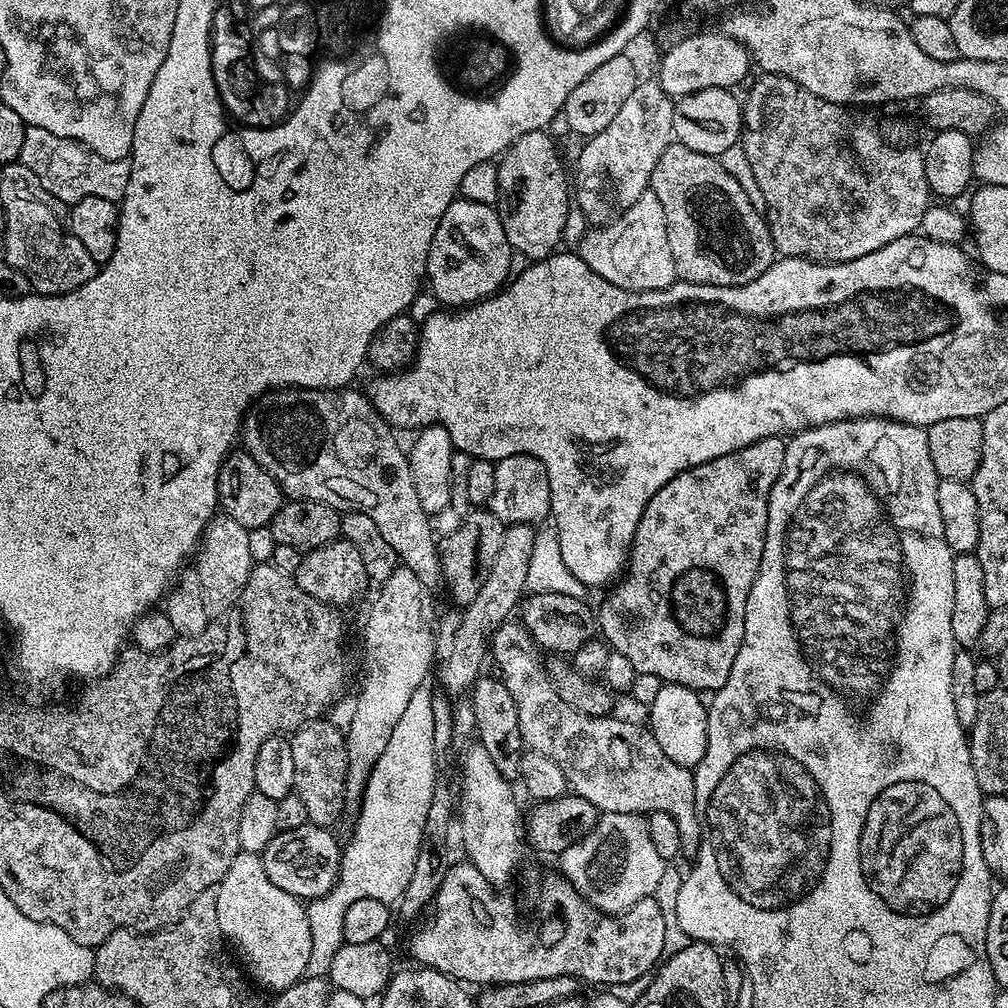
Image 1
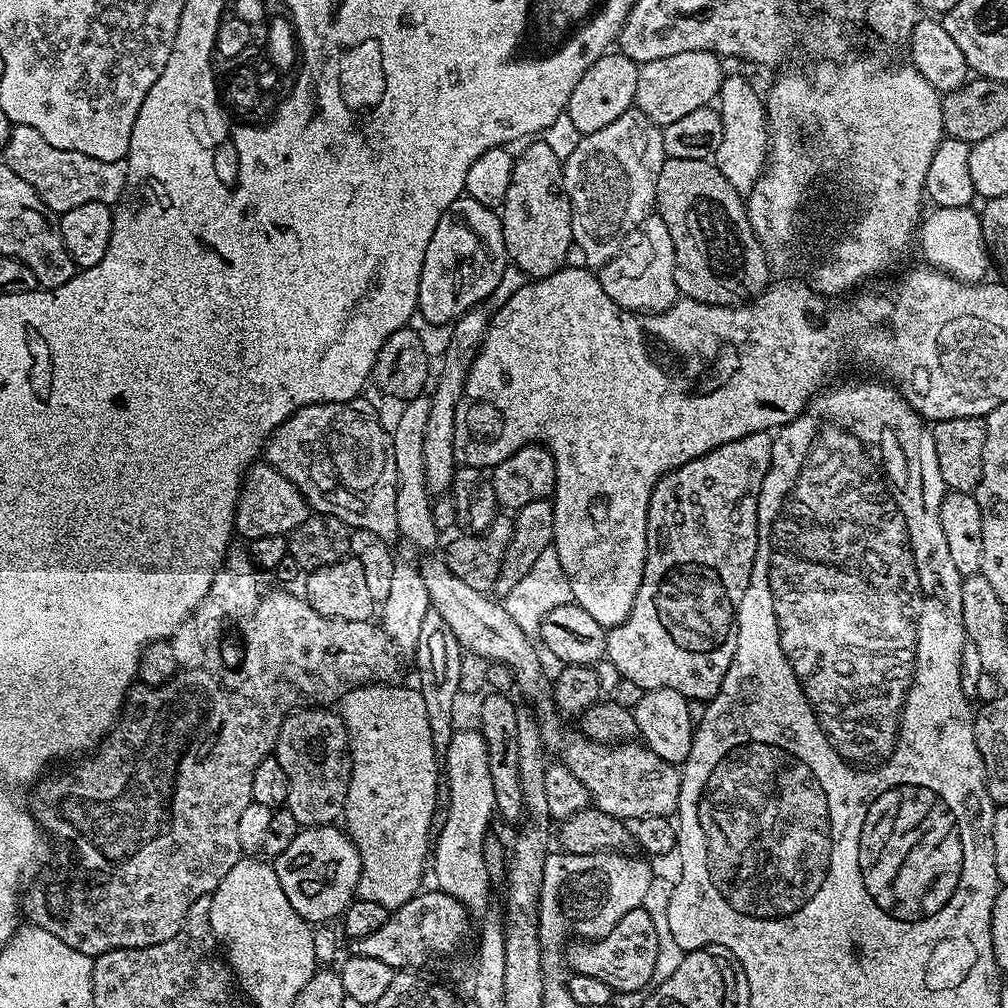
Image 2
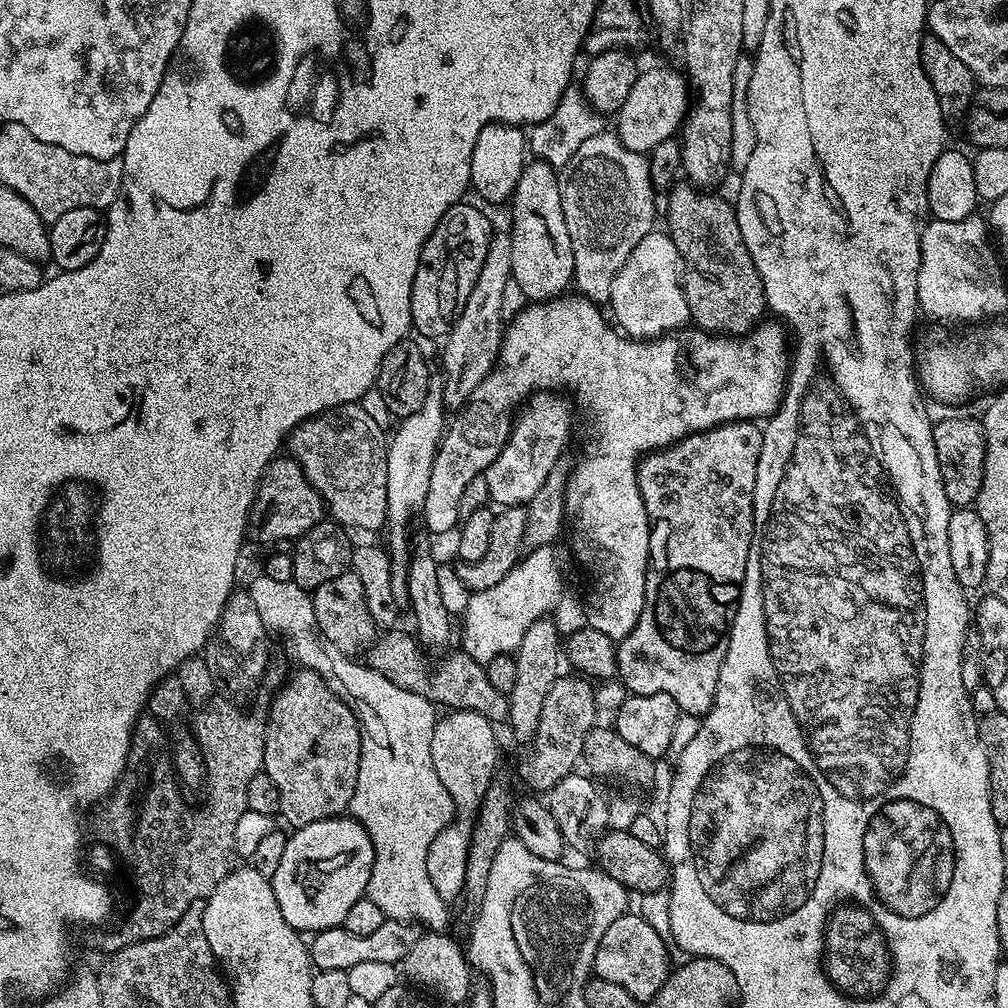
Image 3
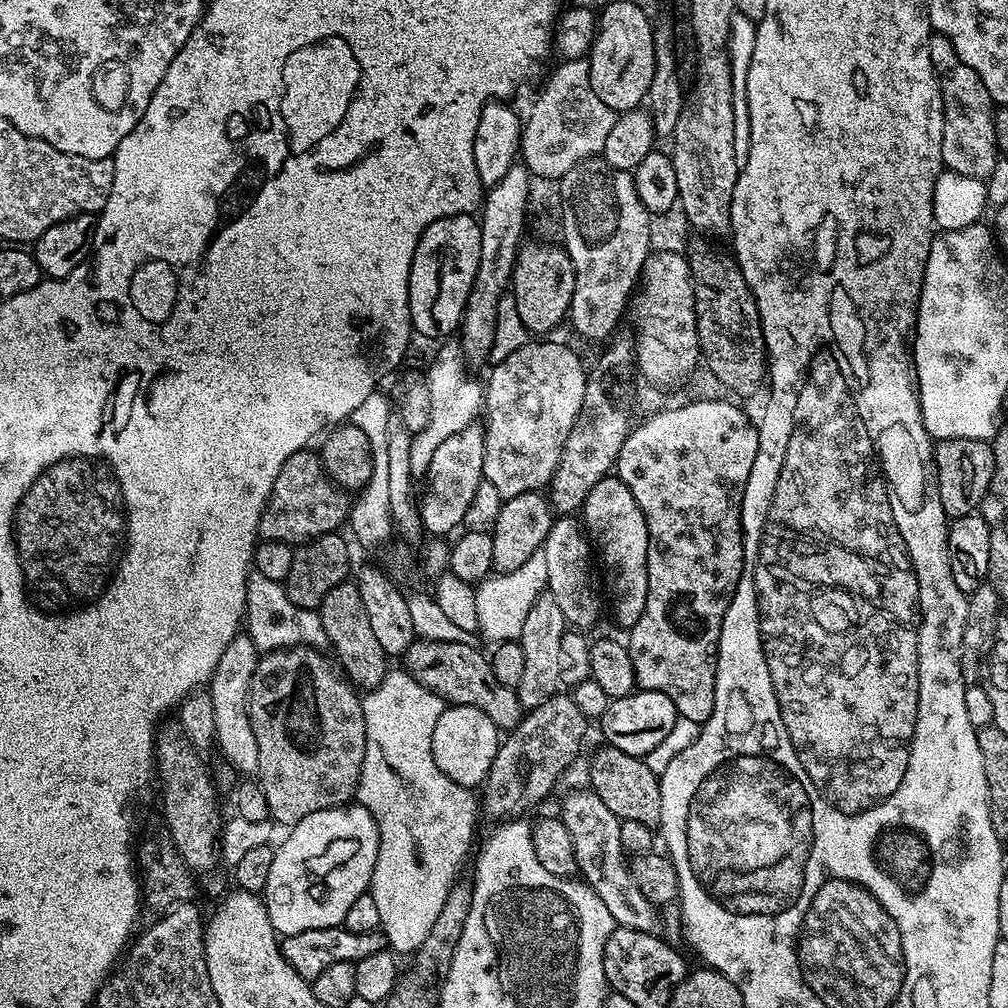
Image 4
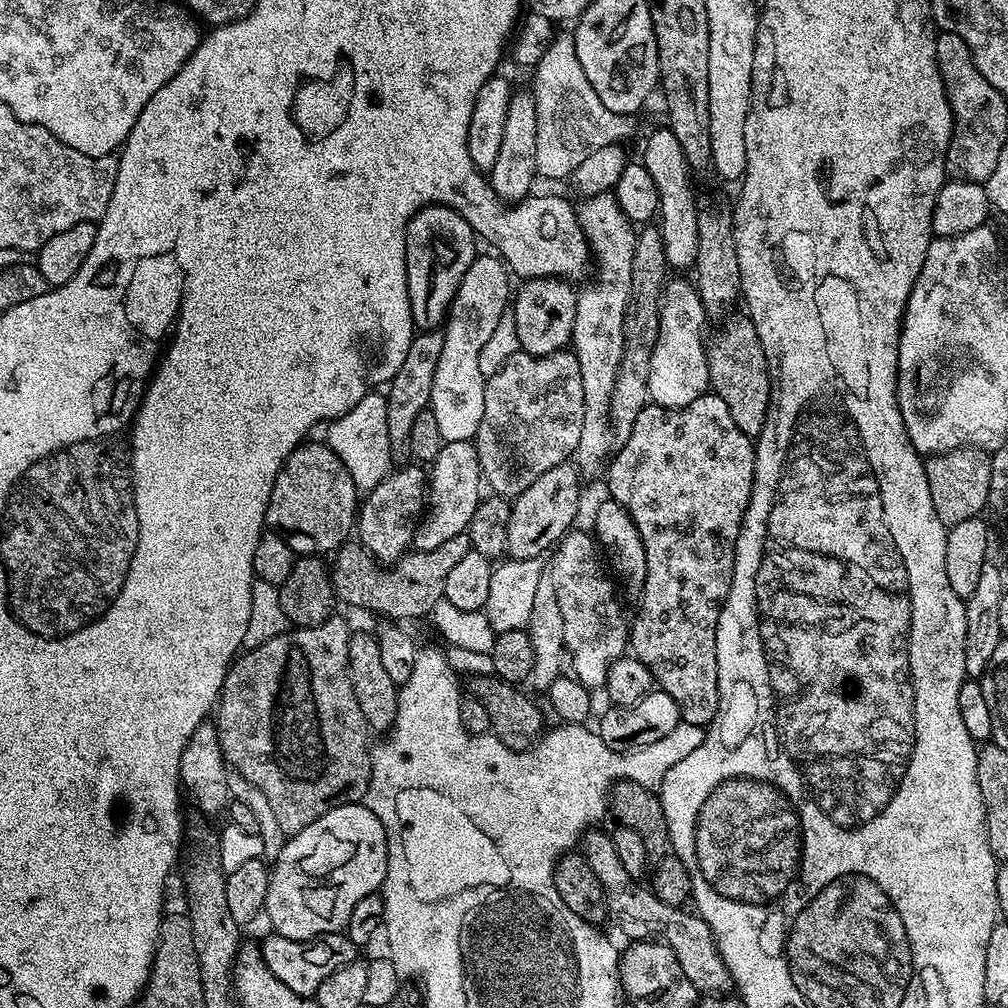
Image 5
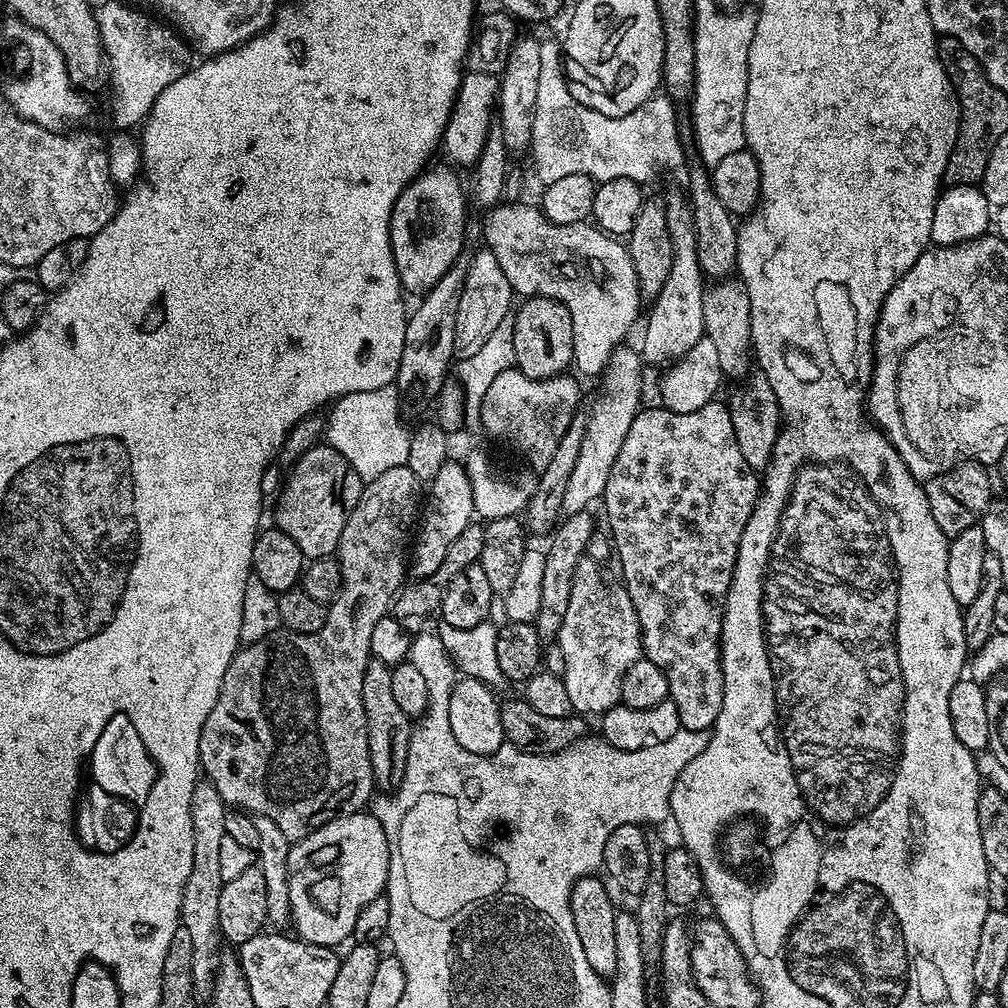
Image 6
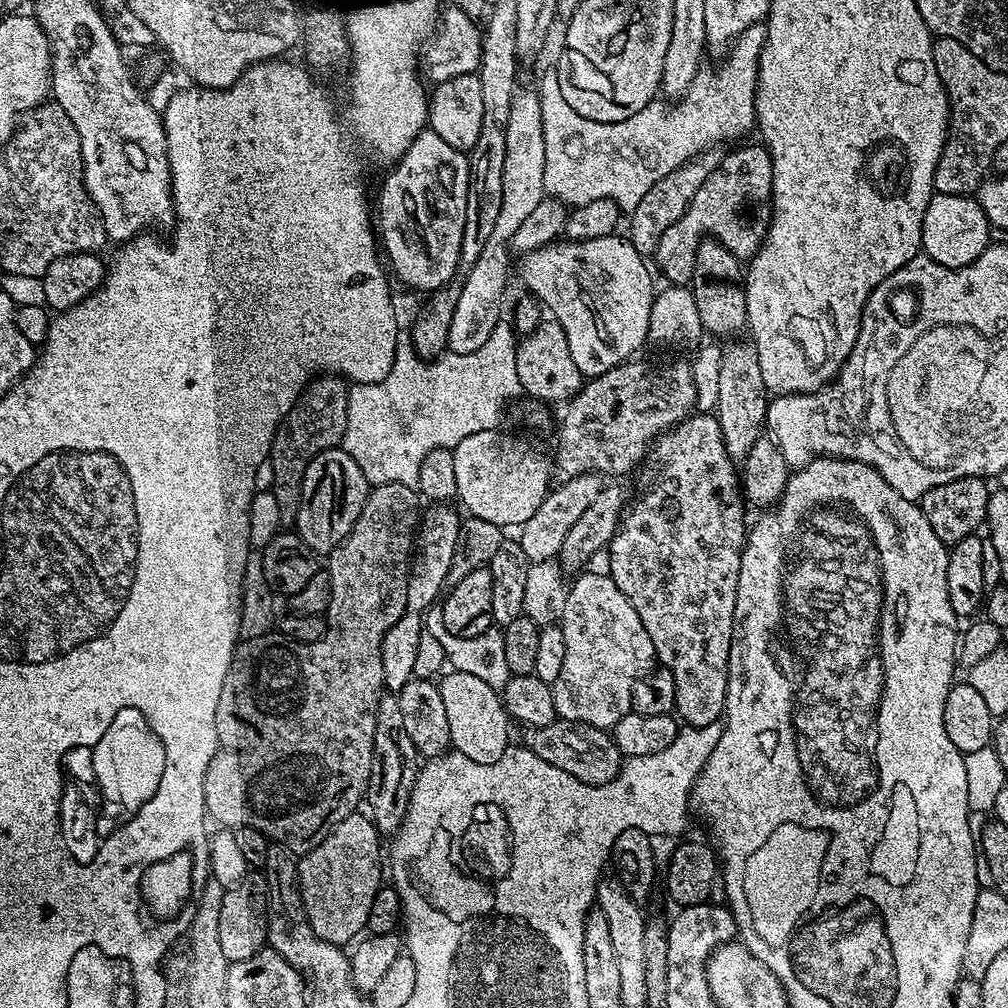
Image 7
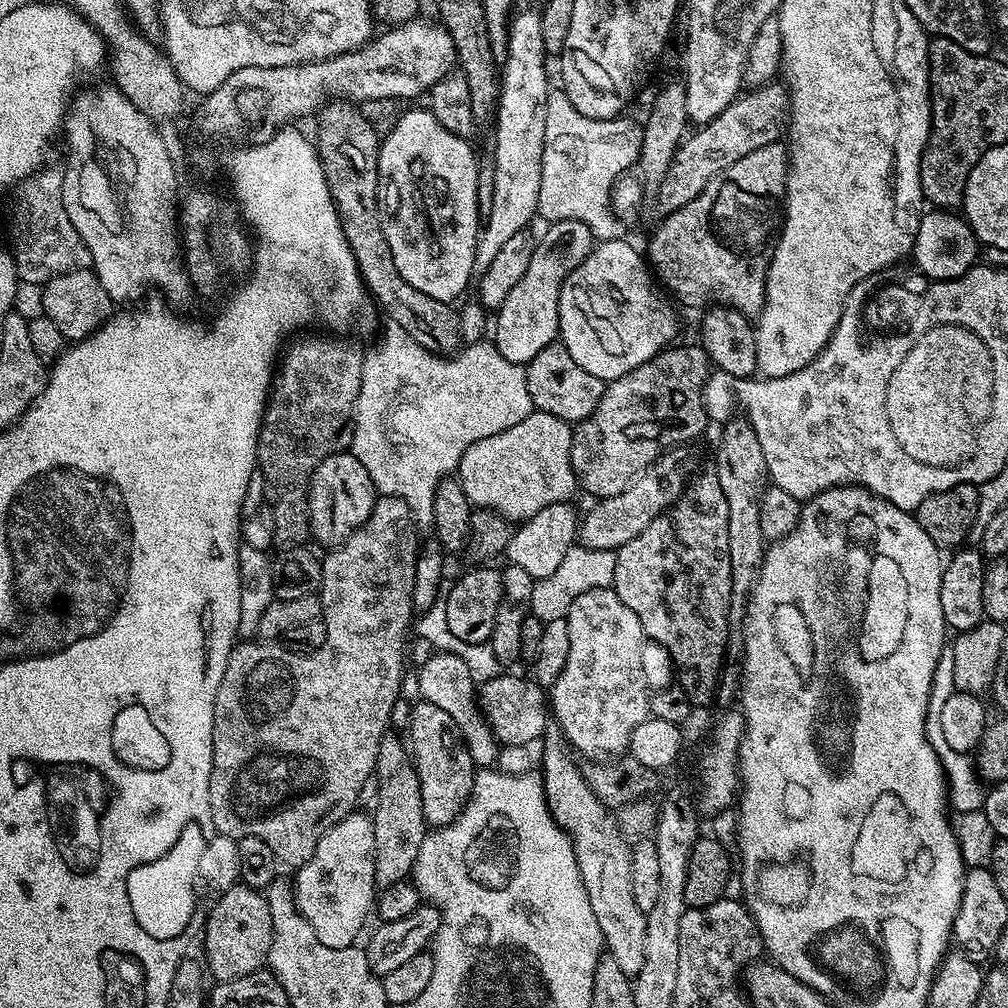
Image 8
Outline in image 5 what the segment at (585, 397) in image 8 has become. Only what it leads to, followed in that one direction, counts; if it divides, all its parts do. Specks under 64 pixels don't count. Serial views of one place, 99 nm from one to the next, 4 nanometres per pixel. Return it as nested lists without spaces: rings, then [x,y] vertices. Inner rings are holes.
[[[543,276],[533,280],[524,280],[521,288],[514,292],[514,311],[518,326],[518,342],[520,351],[531,356],[549,356],[569,347],[574,330],[574,310],[576,309],[577,289],[567,280],[559,280],[553,276]]]

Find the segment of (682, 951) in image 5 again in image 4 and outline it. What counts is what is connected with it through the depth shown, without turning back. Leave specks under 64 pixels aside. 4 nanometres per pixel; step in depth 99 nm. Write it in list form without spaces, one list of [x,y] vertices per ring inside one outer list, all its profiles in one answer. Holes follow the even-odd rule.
[[[577,787],[568,793],[569,796],[560,804],[558,817],[570,832],[574,858],[577,859],[579,875],[583,883],[594,889],[598,898],[602,898],[606,910],[610,910],[614,922],[619,927],[655,933],[656,927],[660,924],[660,916],[656,913],[659,911],[657,905],[651,904],[646,894],[638,890],[638,882],[634,882],[622,846],[621,820],[602,802],[601,798],[598,798],[598,794],[587,787]]]

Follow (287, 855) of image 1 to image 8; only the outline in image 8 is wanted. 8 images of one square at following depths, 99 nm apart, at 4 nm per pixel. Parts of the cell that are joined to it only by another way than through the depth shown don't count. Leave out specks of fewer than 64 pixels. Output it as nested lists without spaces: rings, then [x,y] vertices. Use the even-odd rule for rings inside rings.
[[[354,810],[342,822],[338,822],[318,842],[314,854],[301,866],[294,876],[296,905],[301,914],[314,926],[314,934],[331,948],[350,948],[357,943],[360,931],[373,911],[378,895],[376,886],[376,855],[374,854],[374,826],[371,815]]]

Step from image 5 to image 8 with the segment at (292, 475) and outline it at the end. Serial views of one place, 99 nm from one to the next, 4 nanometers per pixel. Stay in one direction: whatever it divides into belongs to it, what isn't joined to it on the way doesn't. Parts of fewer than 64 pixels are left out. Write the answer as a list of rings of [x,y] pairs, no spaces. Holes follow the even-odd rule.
[[[351,451],[326,458],[312,471],[312,478],[308,481],[308,531],[311,539],[327,546],[343,544],[354,530],[368,521],[377,499],[378,493],[370,474],[366,474],[366,466],[362,466]]]

